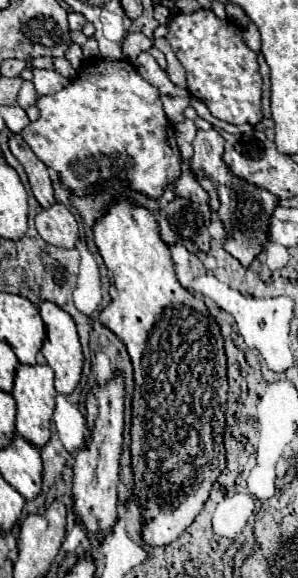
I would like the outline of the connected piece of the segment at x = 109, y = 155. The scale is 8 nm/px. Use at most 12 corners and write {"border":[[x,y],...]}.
{"border":[[127,60],[39,96],[21,136],[73,194],[159,198],[181,174],[159,92]]}

